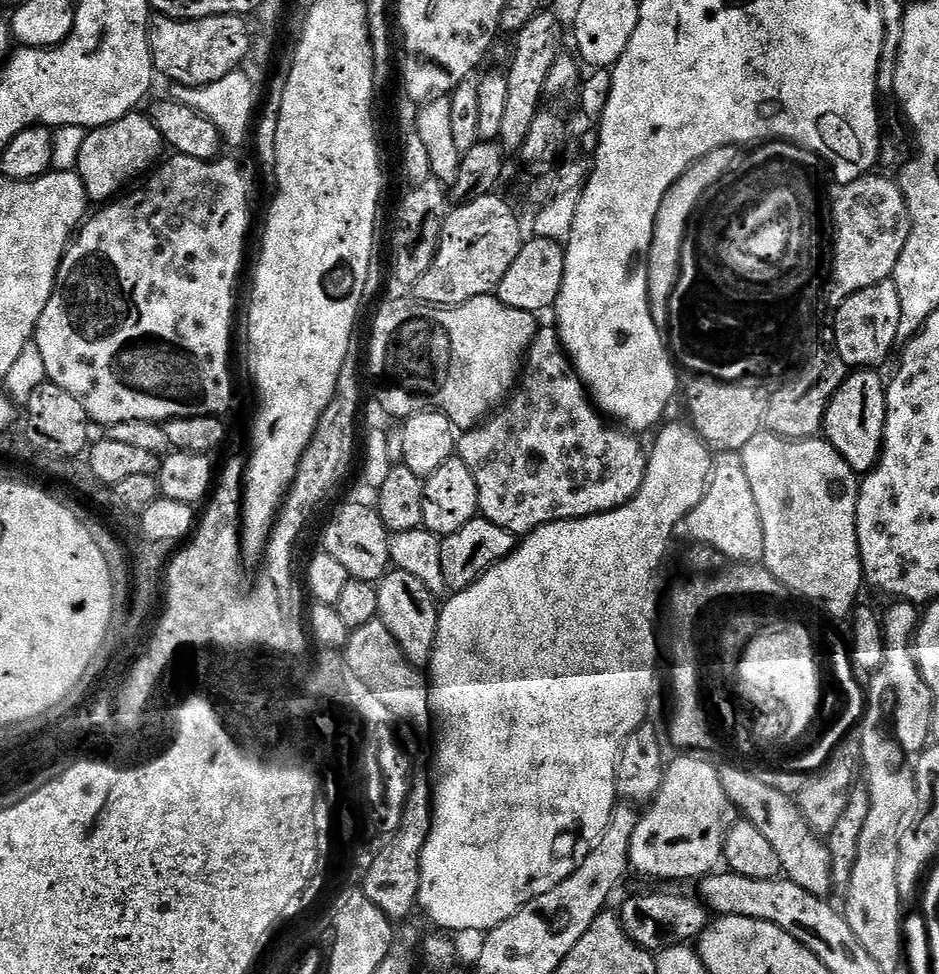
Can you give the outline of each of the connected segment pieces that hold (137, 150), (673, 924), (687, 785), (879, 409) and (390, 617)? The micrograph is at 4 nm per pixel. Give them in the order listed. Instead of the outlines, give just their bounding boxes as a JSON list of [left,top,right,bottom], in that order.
[[74,111,166,206],[618,892,710,954],[628,754,734,881],[822,370,888,474],[378,570,440,669]]

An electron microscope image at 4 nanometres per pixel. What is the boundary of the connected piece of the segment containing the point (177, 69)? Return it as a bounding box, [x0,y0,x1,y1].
[148,14,252,88]

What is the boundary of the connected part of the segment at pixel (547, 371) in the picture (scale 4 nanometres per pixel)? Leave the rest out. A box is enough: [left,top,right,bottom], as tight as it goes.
[455,327,649,538]

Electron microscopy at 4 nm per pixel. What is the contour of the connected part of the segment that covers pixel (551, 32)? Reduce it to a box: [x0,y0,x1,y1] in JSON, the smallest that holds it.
[498,10,564,153]

